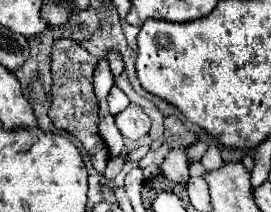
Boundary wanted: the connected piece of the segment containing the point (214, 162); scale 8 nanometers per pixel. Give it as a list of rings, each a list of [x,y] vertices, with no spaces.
[[[206,133],[208,137],[208,151],[202,157],[202,165],[206,169],[218,169],[222,165],[222,157],[220,157],[220,147],[218,147],[218,139],[210,133]]]

